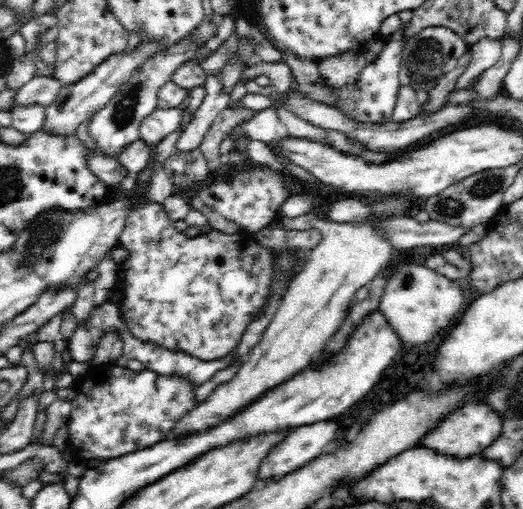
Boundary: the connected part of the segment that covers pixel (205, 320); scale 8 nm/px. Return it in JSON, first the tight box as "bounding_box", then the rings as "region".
{"bounding_box":[112,198,281,361],"region":[[[145,198],[132,202],[118,240],[118,245],[129,250],[129,256],[118,266],[119,276],[112,290],[112,301],[119,307],[134,338],[172,350],[184,350],[199,360],[217,361],[240,343],[242,334],[263,308],[265,300],[270,298],[274,278],[272,263],[281,251],[261,246],[247,230],[232,235],[213,230],[193,236],[177,231],[172,223],[163,205],[148,202]]]}

